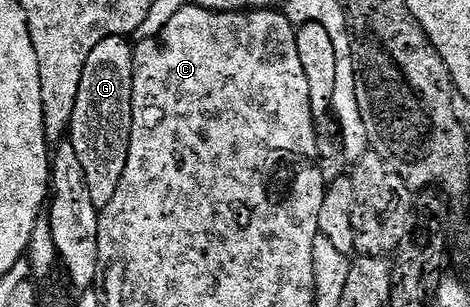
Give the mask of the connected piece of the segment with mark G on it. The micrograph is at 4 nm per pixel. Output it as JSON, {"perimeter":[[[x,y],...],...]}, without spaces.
{"perimeter":[[[107,38],[90,52],[90,60],[82,68],[78,104],[74,104],[70,141],[74,152],[78,152],[78,160],[82,160],[86,184],[90,184],[90,196],[99,211],[114,200],[130,152],[133,47],[126,43],[124,38]]]}

